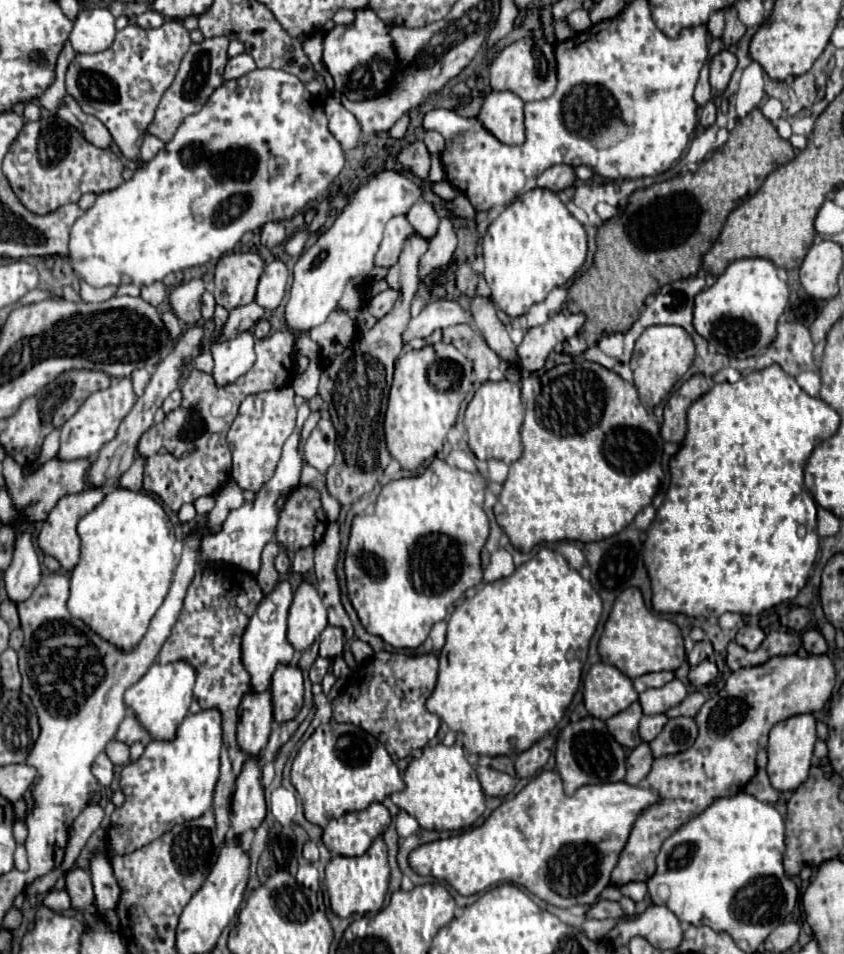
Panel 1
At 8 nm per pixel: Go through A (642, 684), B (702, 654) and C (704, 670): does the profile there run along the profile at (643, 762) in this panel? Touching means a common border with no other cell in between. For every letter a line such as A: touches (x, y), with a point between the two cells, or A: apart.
A: apart
B: apart
C: apart

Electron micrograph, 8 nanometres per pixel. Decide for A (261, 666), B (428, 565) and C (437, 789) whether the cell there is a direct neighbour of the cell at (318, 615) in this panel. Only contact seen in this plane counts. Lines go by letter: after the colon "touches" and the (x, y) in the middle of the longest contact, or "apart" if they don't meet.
A: touches (287, 623)
B: apart
C: apart

